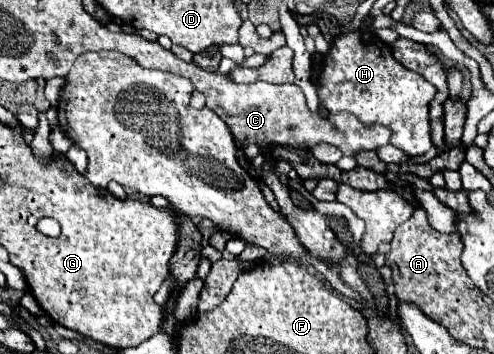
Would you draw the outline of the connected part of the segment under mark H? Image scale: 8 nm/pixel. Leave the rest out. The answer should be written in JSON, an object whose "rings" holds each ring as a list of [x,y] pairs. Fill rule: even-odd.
{"rings":[[[371,31],[339,35],[325,55],[321,85],[317,89],[319,103],[329,111],[351,111],[363,123],[387,125],[393,131],[391,145],[409,155],[421,155],[431,147],[429,103],[435,95],[435,87],[419,73],[397,63],[389,51],[389,45]]]}

